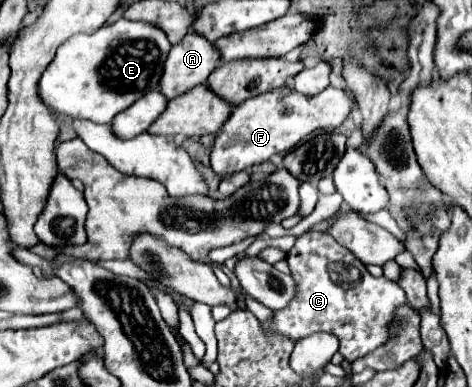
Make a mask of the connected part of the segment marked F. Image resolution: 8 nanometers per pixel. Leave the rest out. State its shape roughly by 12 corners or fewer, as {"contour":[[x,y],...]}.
{"contour":[[319,63],[237,105],[213,171],[243,171],[337,129],[357,101]]}

